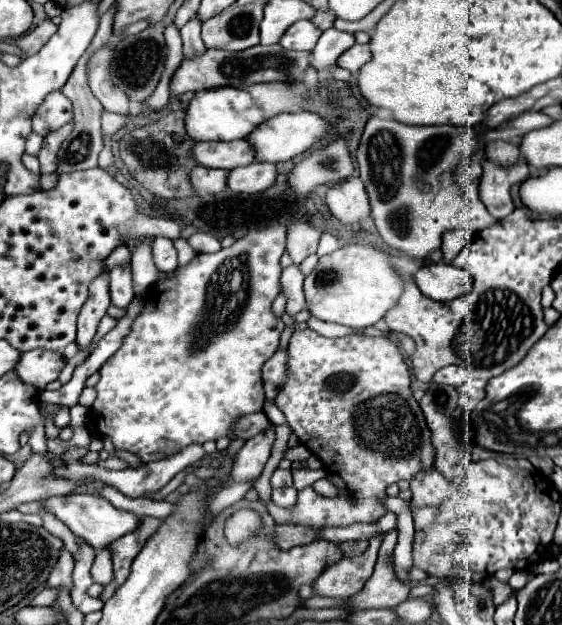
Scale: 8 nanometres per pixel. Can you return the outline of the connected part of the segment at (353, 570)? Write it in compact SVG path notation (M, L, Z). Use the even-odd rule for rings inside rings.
M375 534L369 539L364 555L352 559L344 557L336 565L328 567L312 585L314 593L324 597L352 597L360 593L374 571L382 539L382 534Z

